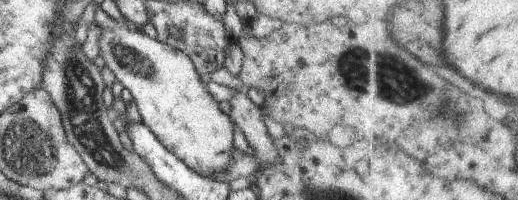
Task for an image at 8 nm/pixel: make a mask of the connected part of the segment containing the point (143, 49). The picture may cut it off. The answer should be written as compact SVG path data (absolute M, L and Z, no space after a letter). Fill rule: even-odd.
M120 23L113 29L100 29L98 49L115 80L131 94L140 123L186 167L212 179L215 172L237 160L231 144L232 122L208 95L187 55Z

